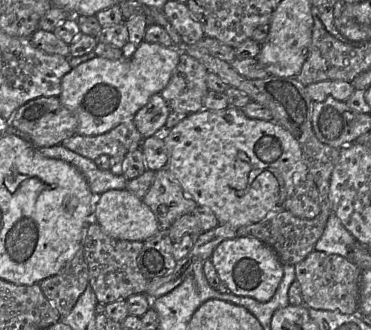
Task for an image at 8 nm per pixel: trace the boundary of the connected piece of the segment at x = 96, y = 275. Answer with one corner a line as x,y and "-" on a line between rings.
90,222
84,229
82,248
88,265
88,285
97,302
103,305
126,301
130,296
145,294
149,280
141,273
138,256
144,242
119,240
108,236
100,225

